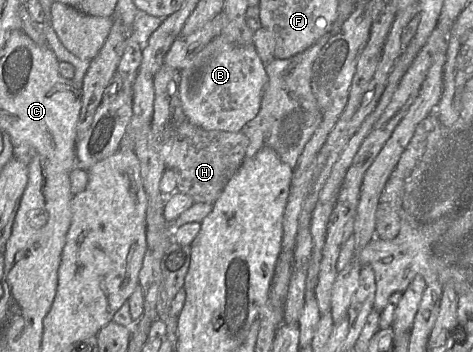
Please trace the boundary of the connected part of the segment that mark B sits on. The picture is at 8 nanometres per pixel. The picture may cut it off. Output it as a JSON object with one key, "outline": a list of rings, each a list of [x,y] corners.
{"outline":[[[222,35],[205,45],[179,74],[182,110],[189,122],[205,130],[241,131],[257,115],[268,83],[265,66],[255,47],[236,45]]]}

